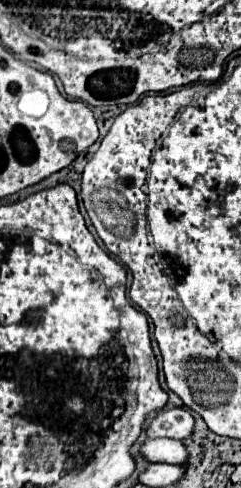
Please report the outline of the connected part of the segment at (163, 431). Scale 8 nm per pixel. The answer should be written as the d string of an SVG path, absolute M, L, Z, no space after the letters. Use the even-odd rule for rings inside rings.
M163 409L155 415L145 433L147 437L169 437L181 441L193 433L193 417L187 409Z

